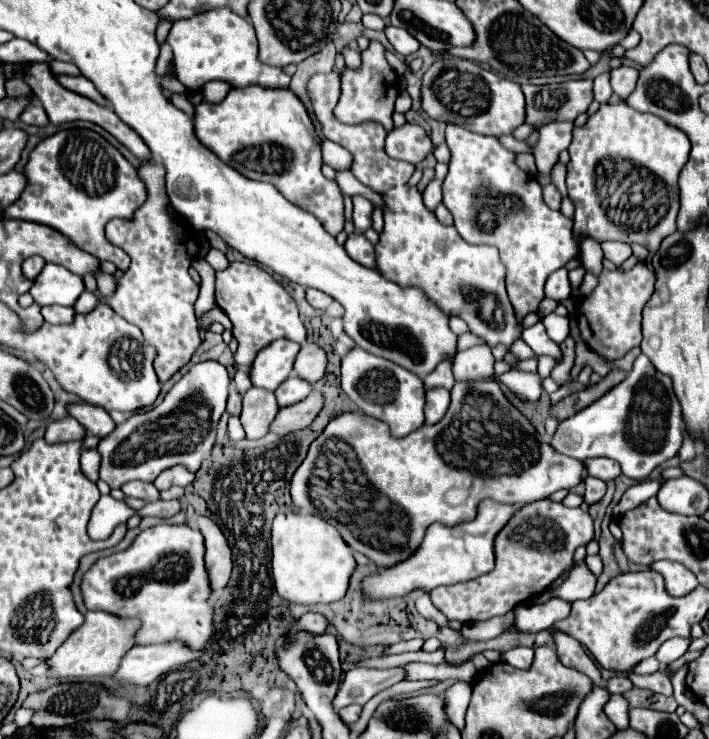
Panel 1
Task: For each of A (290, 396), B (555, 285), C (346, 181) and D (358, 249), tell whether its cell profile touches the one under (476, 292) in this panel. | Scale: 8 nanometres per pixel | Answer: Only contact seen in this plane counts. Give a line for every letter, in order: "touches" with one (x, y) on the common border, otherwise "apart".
A: apart
B: apart
C: touches (384, 202)
D: touches (375, 256)

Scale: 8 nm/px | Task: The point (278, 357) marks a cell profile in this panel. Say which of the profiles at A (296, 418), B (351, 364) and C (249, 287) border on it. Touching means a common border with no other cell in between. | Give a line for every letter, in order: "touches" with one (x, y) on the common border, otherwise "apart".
A: apart
B: apart
C: touches (271, 343)

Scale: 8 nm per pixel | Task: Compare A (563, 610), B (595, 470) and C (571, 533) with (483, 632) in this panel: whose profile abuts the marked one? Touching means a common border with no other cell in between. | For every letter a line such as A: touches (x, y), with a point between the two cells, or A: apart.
A: touches (514, 616)
B: apart
C: touches (487, 619)

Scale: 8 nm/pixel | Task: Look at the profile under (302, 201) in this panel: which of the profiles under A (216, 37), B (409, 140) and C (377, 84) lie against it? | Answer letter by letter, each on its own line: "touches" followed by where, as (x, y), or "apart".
A: touches (262, 86)
B: apart
C: apart

